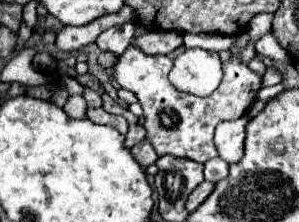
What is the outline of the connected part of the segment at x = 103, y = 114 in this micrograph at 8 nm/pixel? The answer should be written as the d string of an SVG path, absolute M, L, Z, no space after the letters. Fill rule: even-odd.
M88 108L88 118L96 124L108 124L108 126L116 128L120 134L126 134L126 130L128 130L128 124L126 124L124 118L110 114L104 108Z

